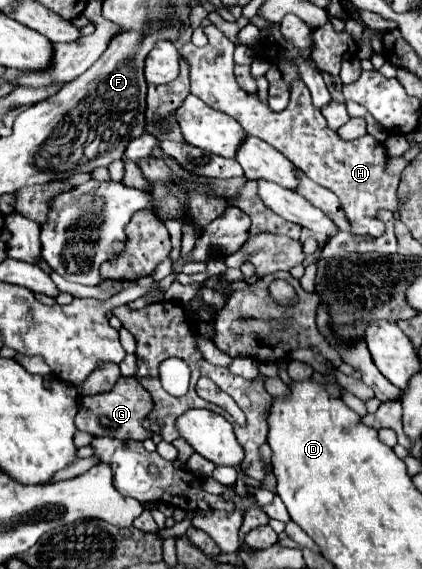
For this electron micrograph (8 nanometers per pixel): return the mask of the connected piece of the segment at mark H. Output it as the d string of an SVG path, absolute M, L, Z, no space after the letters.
M208 26L208 44L204 48L194 46L192 42L184 46L182 56L190 62L190 80L192 94L204 100L214 110L226 112L234 116L242 124L242 128L256 136L276 150L280 150L298 170L302 170L316 184L332 190L346 210L346 216L352 226L352 234L378 238L386 232L382 220L378 220L380 210L388 210L392 214L400 212L402 198L398 196L398 186L402 182L400 174L388 174L386 162L388 154L382 142L372 138L356 138L352 142L344 142L338 138L334 130L328 128L326 118L318 108L314 108L310 92L302 80L290 82L290 104L284 112L274 112L268 104L258 98L250 98L246 90L242 90L234 78L234 44L214 26Z

